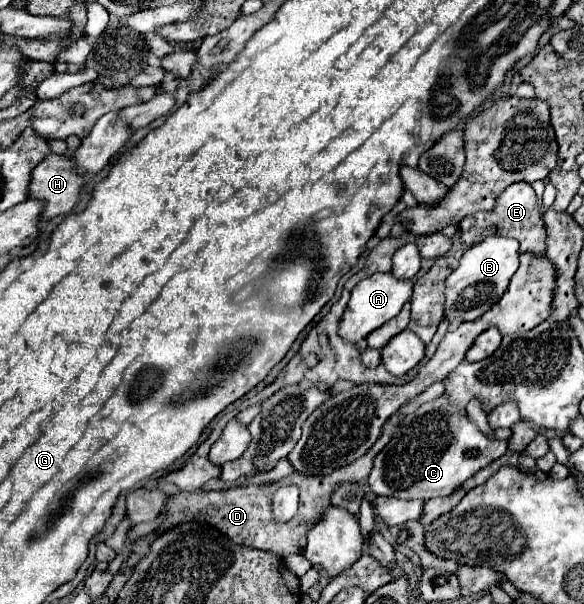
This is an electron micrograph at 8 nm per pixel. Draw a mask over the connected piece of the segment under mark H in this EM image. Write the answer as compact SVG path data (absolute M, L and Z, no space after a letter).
M49 154L45 162L39 162L33 168L29 198L43 200L41 220L51 220L59 214L69 214L79 202L83 182L75 172L71 158Z

